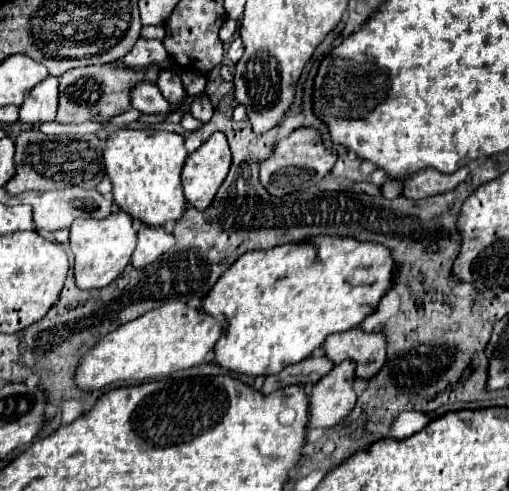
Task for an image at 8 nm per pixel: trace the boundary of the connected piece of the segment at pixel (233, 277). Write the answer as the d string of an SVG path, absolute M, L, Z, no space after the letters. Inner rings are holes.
M324 236L324 250L306 240L282 244L270 250L246 252L228 268L228 272L220 276L202 304L204 312L218 316L222 322L222 336L214 348L214 362L226 370L248 376L282 372L286 366L304 360L314 350L320 350L326 336L360 326L362 320L378 308L382 296L392 288L394 274L396 262L388 248L348 236Z

